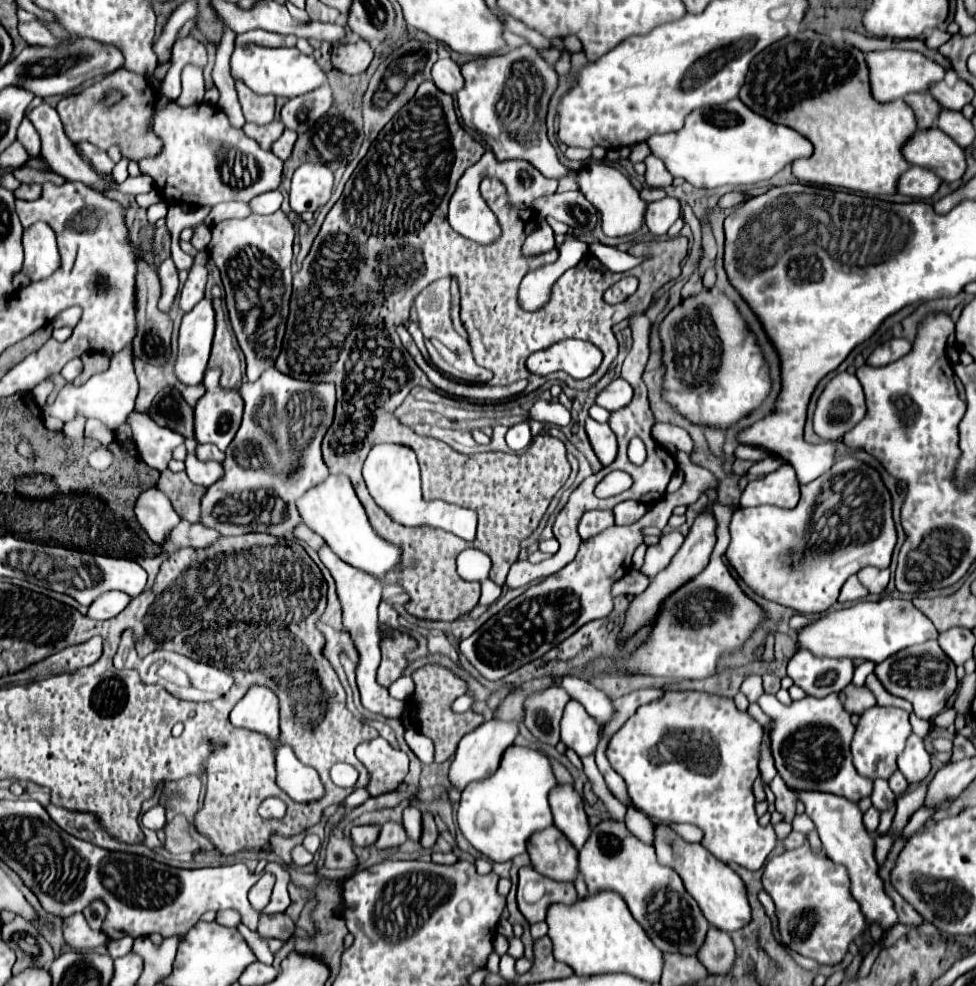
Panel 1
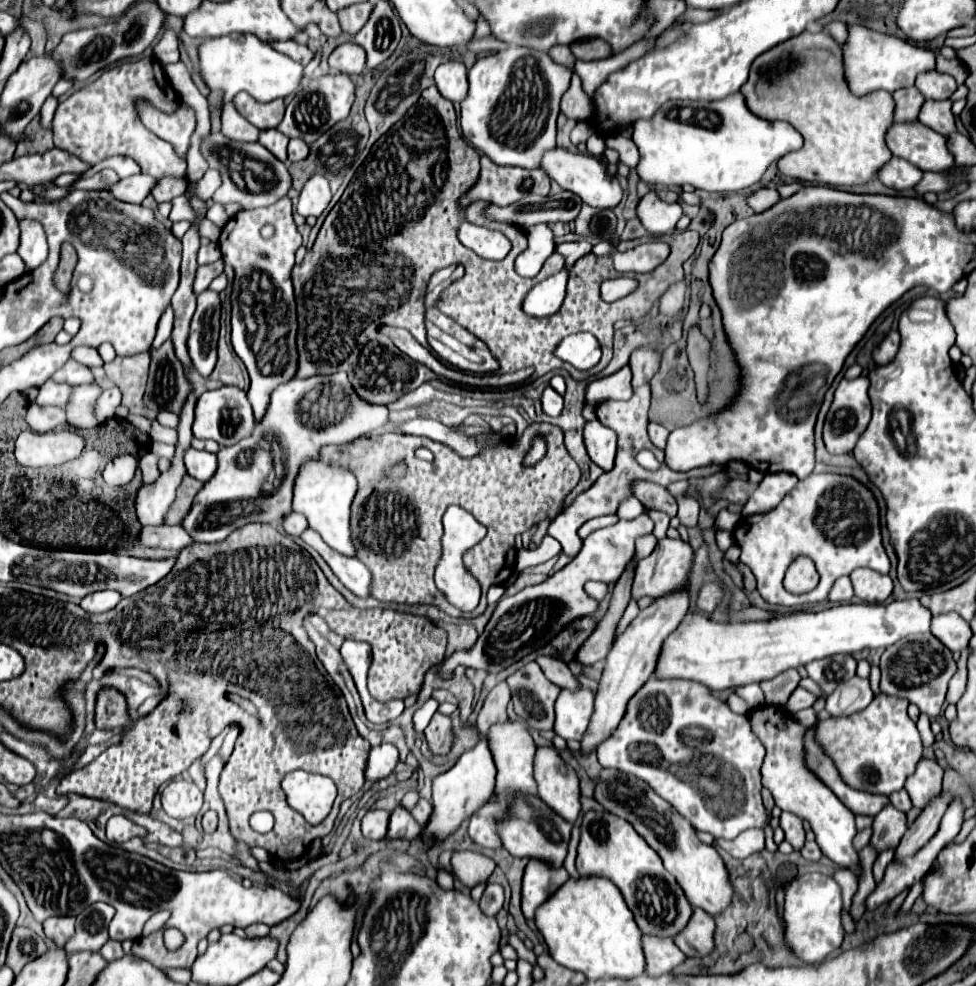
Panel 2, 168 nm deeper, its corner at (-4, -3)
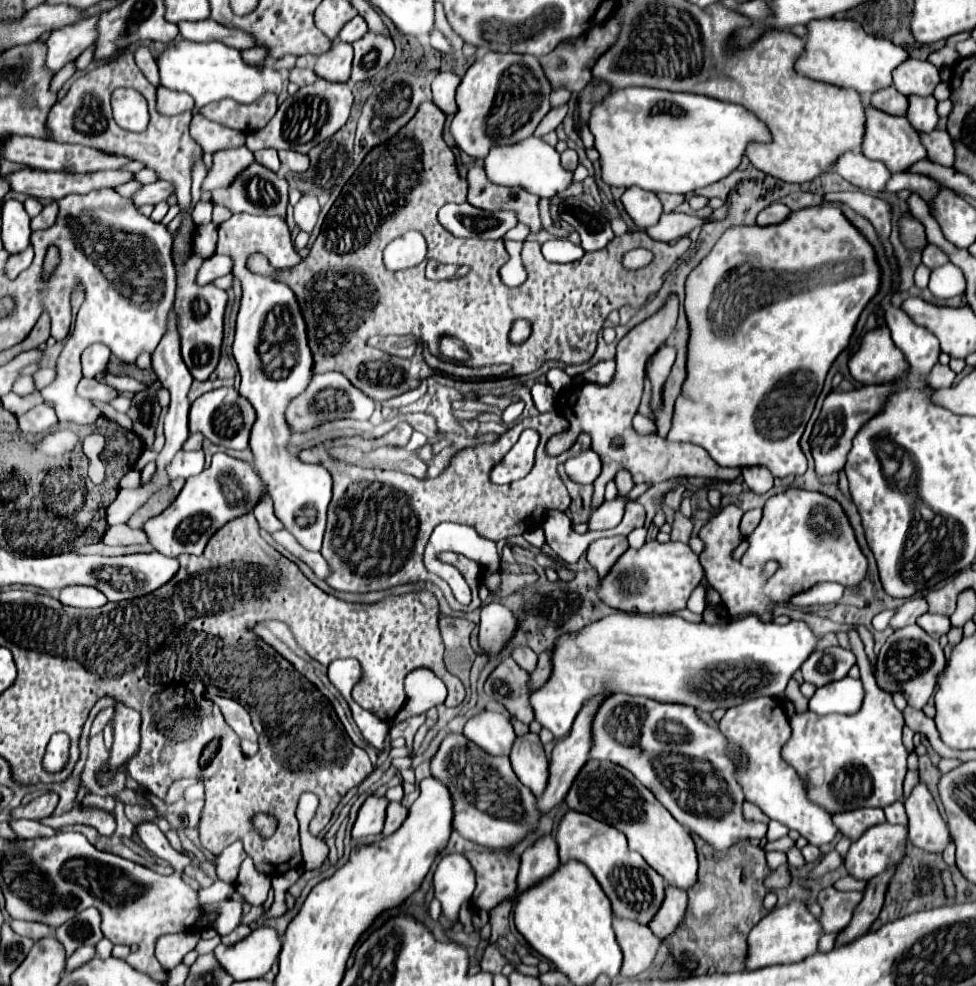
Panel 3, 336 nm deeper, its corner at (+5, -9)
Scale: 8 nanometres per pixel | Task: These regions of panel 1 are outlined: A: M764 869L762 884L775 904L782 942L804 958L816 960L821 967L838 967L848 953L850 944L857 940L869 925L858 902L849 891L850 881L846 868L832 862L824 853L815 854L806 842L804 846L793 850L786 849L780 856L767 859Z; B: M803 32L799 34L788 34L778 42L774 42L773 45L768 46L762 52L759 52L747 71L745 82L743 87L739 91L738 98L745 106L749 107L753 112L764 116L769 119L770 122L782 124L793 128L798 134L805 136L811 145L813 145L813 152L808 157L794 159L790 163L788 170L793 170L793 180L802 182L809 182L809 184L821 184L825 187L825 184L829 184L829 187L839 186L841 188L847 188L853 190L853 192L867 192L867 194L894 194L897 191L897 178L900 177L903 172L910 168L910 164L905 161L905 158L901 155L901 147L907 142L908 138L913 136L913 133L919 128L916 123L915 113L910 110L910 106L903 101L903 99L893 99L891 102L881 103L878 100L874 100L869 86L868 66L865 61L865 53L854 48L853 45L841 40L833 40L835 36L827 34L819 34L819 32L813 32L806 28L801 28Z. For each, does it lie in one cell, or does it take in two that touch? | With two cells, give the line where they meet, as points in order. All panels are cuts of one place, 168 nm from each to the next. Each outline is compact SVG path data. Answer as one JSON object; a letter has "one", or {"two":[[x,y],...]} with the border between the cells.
{"A":"one","B":"one"}

